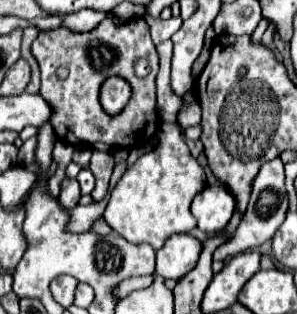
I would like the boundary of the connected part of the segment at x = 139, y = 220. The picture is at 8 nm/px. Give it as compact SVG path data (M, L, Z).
M164 41L156 49L160 55L160 73L156 77L156 87L158 113L162 120L162 137L156 149L142 155L122 175L122 179L110 193L104 219L126 241L150 243L154 249L160 249L170 235L190 233L196 227L196 219L192 219L190 215L190 203L206 187L206 175L198 161L192 157L188 145L184 143L182 129L176 123L176 113L182 107L182 97L178 97L170 87L172 43Z

